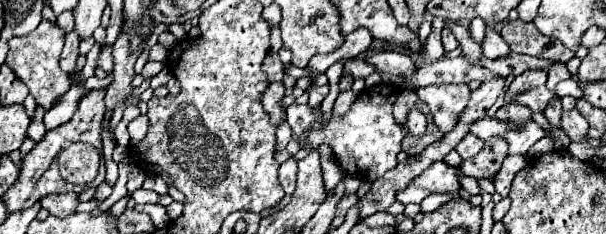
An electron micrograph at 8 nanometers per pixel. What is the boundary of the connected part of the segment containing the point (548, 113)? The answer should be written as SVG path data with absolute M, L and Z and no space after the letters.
M553 98L549 104L547 104L547 108L545 108L545 118L551 122L551 124L559 124L561 122L561 114L563 114L563 110L561 110L561 100L559 98Z

